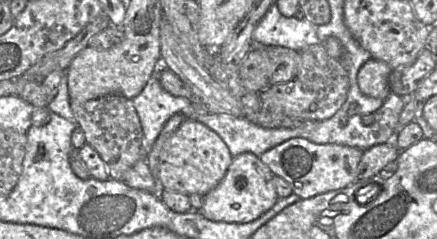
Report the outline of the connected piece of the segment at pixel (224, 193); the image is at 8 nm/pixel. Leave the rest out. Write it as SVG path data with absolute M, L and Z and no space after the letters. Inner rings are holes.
M252 153L240 154L233 158L222 181L203 196L203 205L198 212L214 222L252 222L270 210L279 199L273 185L273 175L258 156Z

